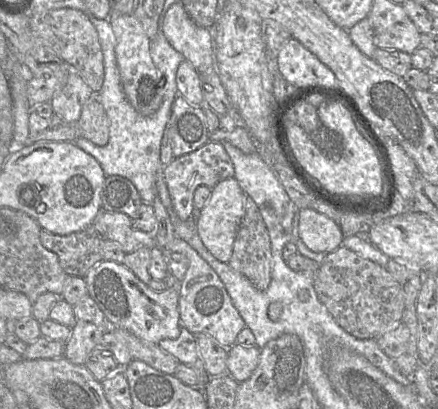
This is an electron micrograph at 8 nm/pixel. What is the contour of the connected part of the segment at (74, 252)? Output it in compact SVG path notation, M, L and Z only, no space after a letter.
M94 224L68 235L56 235L41 228L40 242L54 252L68 276L85 277L89 269L103 260L102 240Z

